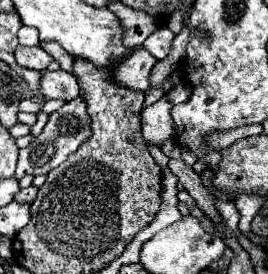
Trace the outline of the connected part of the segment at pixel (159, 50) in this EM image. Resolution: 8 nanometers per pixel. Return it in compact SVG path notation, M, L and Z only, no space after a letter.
M159 27L157 33L153 33L151 37L147 37L147 41L143 43L143 47L155 57L155 59L165 59L169 55L169 47L173 41L173 33L167 27Z

